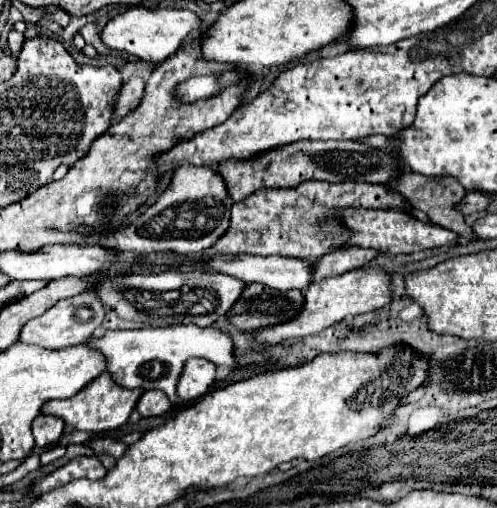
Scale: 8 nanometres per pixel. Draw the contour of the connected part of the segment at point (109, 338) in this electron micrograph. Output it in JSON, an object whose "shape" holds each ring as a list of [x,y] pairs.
{"shape":[[[172,325],[164,329],[144,327],[144,329],[114,329],[106,331],[102,337],[90,337],[86,341],[88,347],[102,353],[106,359],[106,371],[112,375],[114,383],[126,389],[162,389],[172,403],[176,397],[176,383],[182,371],[182,365],[190,357],[202,357],[212,361],[214,365],[234,367],[236,359],[232,353],[232,339],[214,329],[214,327],[198,327],[198,325]]]}

